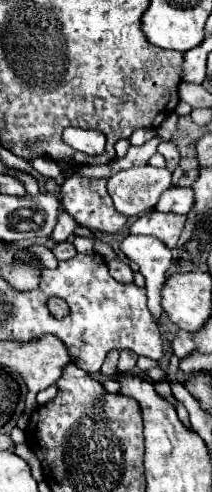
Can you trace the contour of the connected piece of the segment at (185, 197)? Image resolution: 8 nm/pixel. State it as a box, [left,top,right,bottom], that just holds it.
[156,187,194,213]

